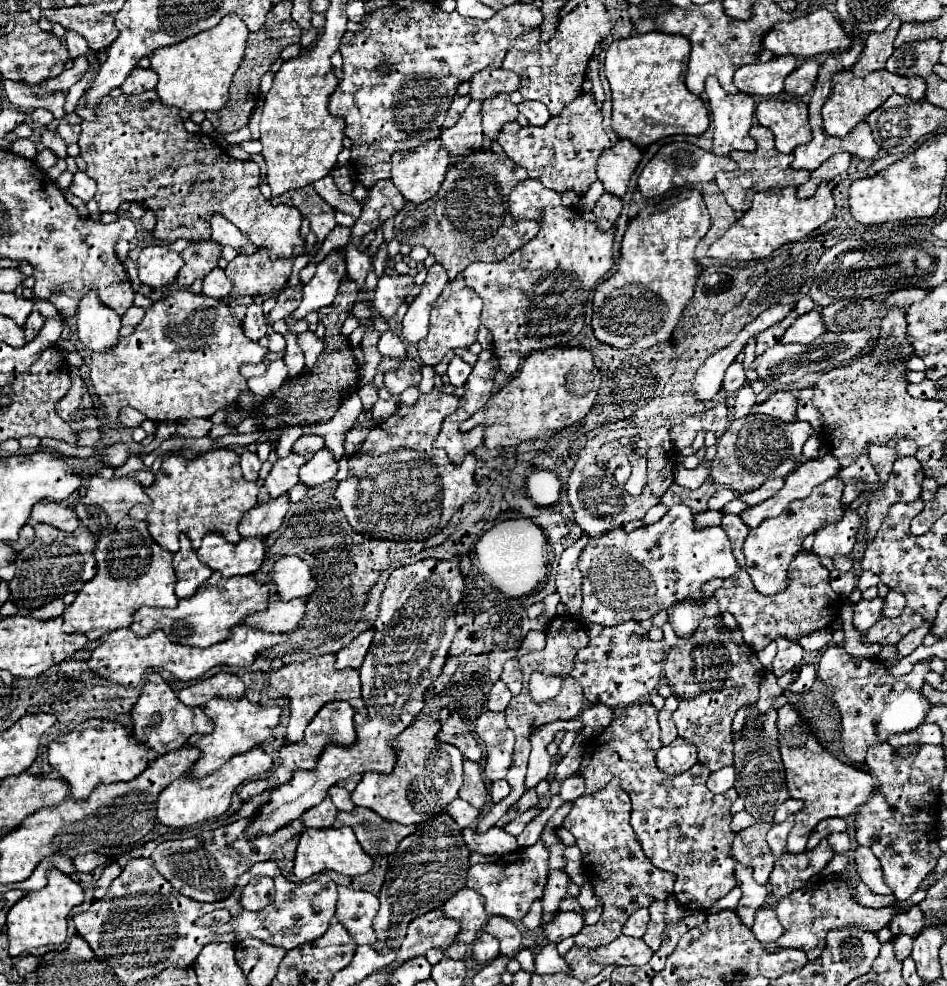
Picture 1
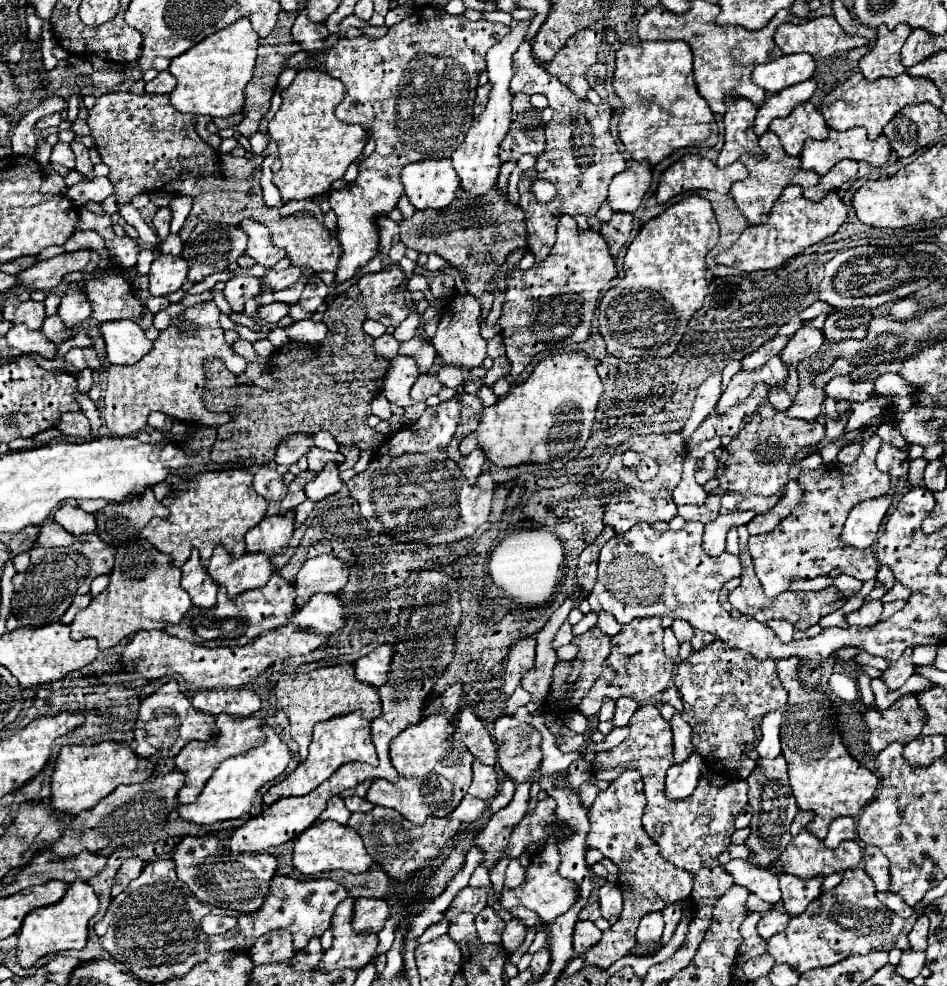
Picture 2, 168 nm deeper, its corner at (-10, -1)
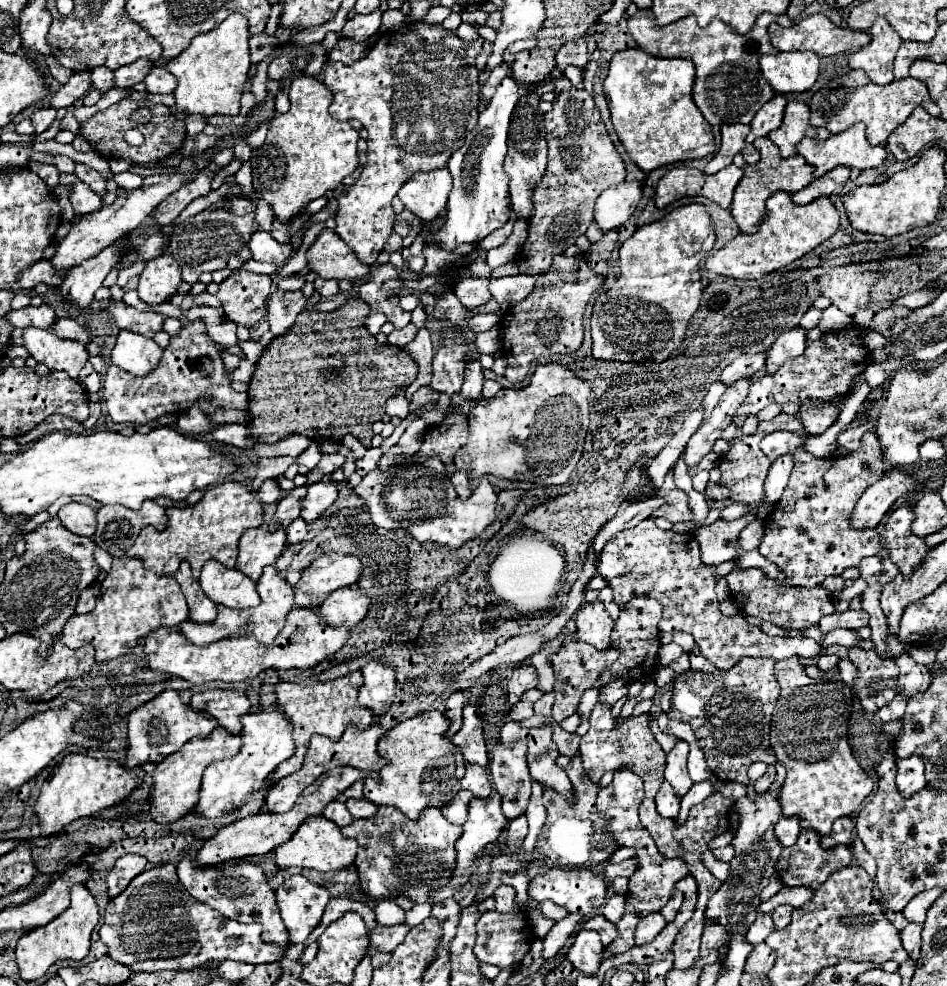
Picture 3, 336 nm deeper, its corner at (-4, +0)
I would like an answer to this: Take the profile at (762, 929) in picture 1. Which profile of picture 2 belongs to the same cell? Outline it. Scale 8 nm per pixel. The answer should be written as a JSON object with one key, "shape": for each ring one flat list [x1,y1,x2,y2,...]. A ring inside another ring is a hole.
{"shape":[[770,909,766,913,762,913,762,919,758,923,758,933,764,939,770,939,776,933,782,933,788,927,790,915,780,911,780,909]]}

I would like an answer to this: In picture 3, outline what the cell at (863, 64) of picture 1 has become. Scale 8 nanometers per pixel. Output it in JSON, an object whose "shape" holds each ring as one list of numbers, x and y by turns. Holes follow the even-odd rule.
{"shape":[[878,18,870,28,872,42,850,56,850,68,862,68,874,84,890,84,894,80,892,62,902,44,896,30,886,22,886,18]]}

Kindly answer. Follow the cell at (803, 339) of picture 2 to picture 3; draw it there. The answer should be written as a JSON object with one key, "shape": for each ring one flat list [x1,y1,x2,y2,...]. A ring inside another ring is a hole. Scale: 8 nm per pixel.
{"shape":[[792,328,790,332,784,332,776,338,776,342,766,350,766,372,774,374,786,360,796,358,806,348,806,330,804,328]]}

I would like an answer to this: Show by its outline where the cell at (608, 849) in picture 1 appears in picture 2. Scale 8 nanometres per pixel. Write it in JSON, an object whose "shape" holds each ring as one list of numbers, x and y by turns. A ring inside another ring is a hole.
{"shape":[[636,769,624,771,606,791,600,791,596,801,588,811,590,833,586,835,586,845,602,851,604,857,612,859,620,869,616,887,622,891,624,909,620,919,602,933,600,943,584,951,584,961,600,969,608,969,614,961,624,957,636,943,636,927,640,919,652,911,662,911,666,905,684,901,692,889,692,875,684,869,668,863,660,853,656,843,648,837,642,827,642,811,646,807,642,777]]}

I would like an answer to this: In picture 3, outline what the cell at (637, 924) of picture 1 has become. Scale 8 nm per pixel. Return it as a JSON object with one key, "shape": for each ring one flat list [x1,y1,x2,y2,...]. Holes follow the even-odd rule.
{"shape":[[660,912,648,914,648,916,642,918,642,920,638,922,638,926,636,926,636,944,642,946,642,944,646,944,646,942,652,942,652,940,660,934,660,930,662,930,664,926,666,926,666,920,664,920,664,916,662,916]]}

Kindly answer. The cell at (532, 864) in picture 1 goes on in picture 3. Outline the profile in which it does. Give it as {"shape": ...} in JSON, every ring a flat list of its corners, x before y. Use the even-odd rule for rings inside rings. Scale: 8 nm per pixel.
{"shape":[[550,868,546,874,536,876,530,882,530,898,542,902,542,900,554,900,556,904,568,908,570,912,578,912,578,914,594,914,608,896,608,882,598,876,596,872,588,870,588,868,572,868,572,870,564,870,564,868]]}

